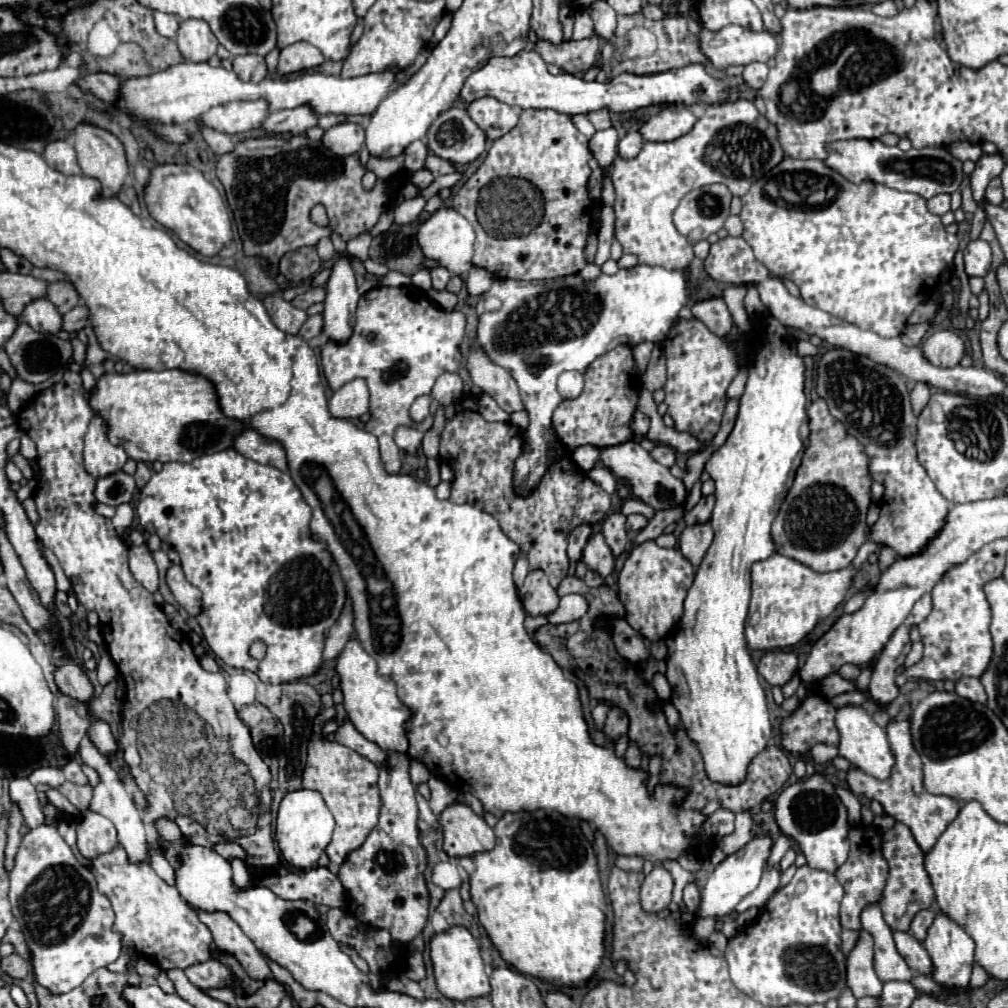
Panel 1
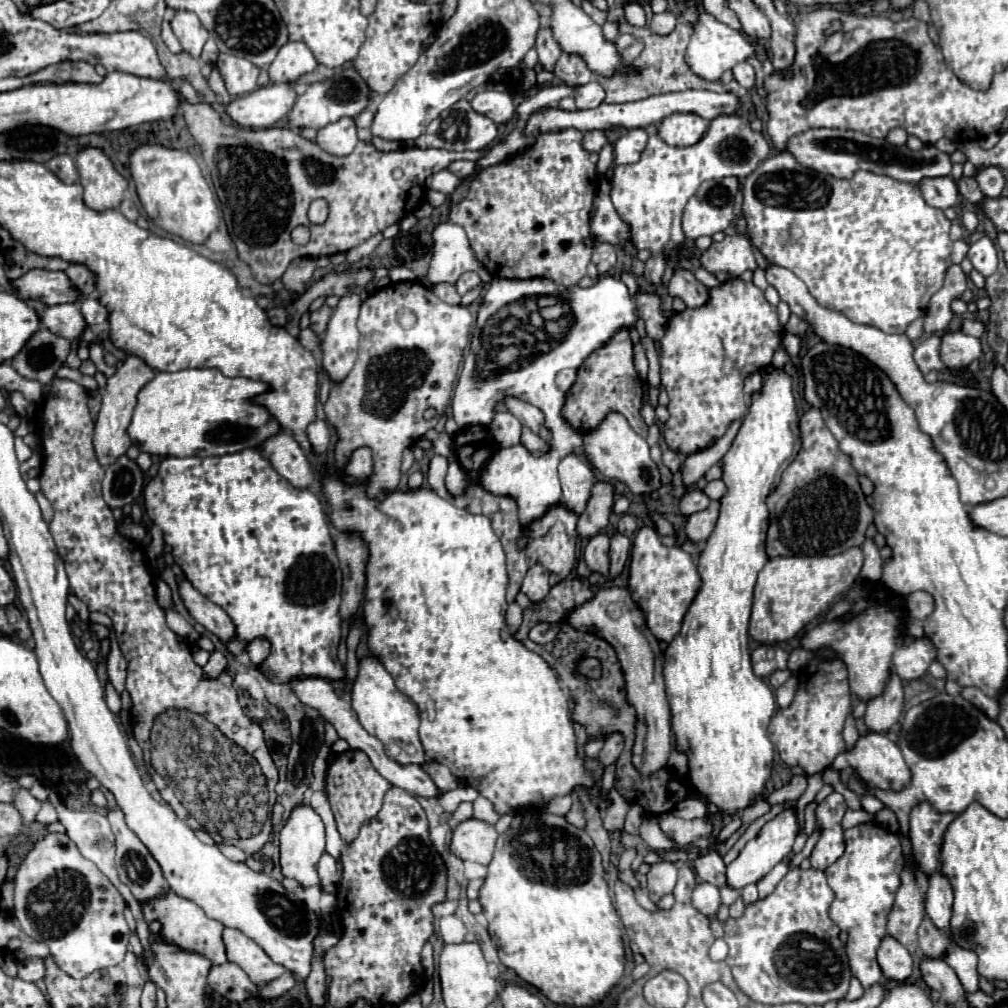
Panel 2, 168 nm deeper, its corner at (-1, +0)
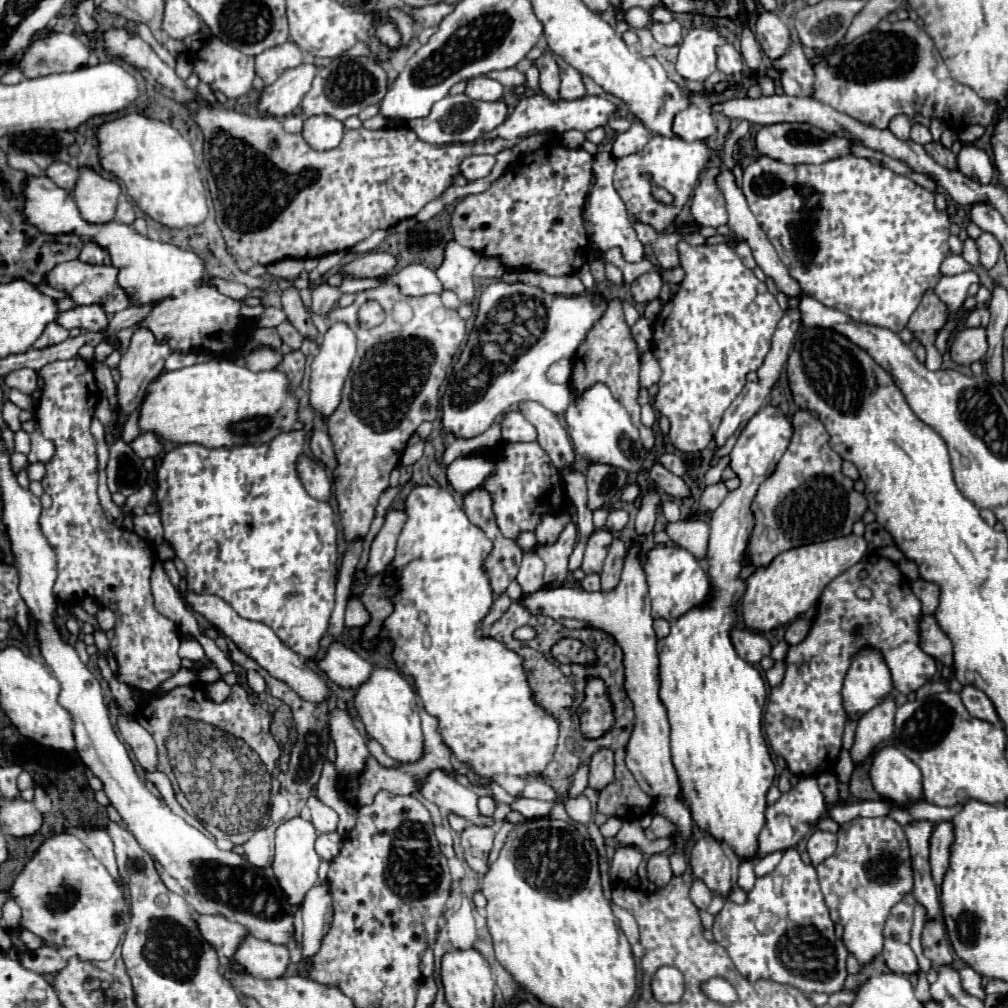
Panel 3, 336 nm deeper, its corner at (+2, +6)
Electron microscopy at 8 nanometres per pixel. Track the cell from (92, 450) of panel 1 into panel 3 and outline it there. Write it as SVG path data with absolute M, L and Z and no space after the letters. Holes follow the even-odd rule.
M138 327L134 331L134 337L130 341L130 347L126 349L126 353L120 359L118 371L122 375L120 383L118 383L118 403L122 409L122 423L128 419L128 415L138 407L138 403L142 401L146 387L150 385L150 381L164 369L164 361L168 359L168 355L172 353L168 339L156 339L154 333L148 327Z

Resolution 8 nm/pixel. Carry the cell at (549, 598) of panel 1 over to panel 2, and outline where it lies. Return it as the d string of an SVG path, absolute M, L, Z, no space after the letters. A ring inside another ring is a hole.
M533 565L533 567L527 571L525 579L523 579L521 591L523 591L533 603L541 603L541 601L545 601L545 597L549 595L549 589L551 589L551 585L549 585L549 575L547 575L547 571L545 571L541 565Z

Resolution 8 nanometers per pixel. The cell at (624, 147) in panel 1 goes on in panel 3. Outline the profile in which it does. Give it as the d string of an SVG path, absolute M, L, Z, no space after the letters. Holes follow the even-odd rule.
M634 121L632 127L626 131L626 133L620 133L614 141L614 149L612 149L612 155L618 159L618 157L624 157L624 155L632 155L632 153L638 153L640 149L644 149L644 145L650 141L650 131L640 123L640 121Z

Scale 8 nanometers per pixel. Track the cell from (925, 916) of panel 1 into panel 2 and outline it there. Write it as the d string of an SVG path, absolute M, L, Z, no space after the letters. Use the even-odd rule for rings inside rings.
M923 919L923 923L919 925L919 949L927 955L927 957L943 957L947 951L947 937L943 931L939 931L931 919Z

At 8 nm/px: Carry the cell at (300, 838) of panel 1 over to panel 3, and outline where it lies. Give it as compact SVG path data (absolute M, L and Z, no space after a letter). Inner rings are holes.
M294 817L276 829L276 857L272 861L272 869L278 885L288 897L288 903L294 907L302 905L306 893L312 889L312 885L318 883L320 857L314 851L314 841L316 841L316 829L302 817Z

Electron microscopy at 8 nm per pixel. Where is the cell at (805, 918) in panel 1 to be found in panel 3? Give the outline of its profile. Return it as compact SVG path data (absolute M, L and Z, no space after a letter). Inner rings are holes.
M786 849L778 867L758 877L746 903L738 905L726 899L722 911L714 917L712 933L714 941L732 957L736 969L750 981L770 979L798 987L804 993L828 995L844 987L848 949L834 935L834 923L828 915L816 869L806 865L796 849ZM770 913L780 919L770 923Z

